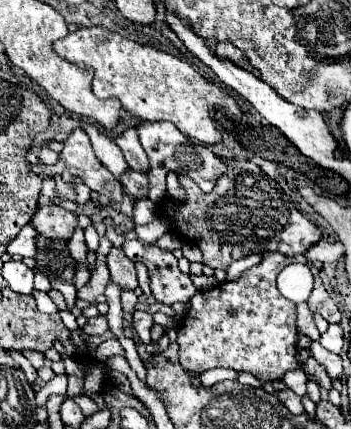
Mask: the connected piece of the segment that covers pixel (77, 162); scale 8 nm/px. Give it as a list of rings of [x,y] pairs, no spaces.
[[[77,127],[67,137],[67,141],[63,143],[63,151],[59,153],[59,161],[55,165],[31,166],[31,169],[42,179],[54,178],[57,173],[71,173],[73,177],[81,177],[91,191],[111,197],[111,200],[118,203],[123,199],[121,185],[109,173],[109,169],[103,167],[103,163],[95,157],[89,137],[81,127]]]

